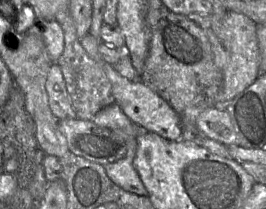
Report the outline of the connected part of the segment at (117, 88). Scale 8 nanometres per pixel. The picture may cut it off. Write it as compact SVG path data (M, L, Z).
M90 33L80 39L80 44L85 49L87 55L102 67L111 83L114 102L121 107L133 124L141 126L147 131L157 133L170 141L181 139L182 129L180 116L165 99L141 80L131 81L121 76L113 65L102 59L98 51L99 42Z

